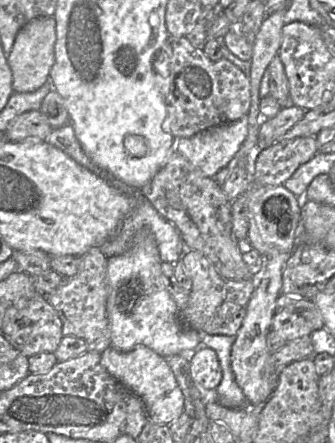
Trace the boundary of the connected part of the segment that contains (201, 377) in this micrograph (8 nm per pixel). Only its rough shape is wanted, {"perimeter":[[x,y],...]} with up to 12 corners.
{"perimeter":[[199,350],[190,361],[195,386],[216,391],[222,368],[215,350]]}

